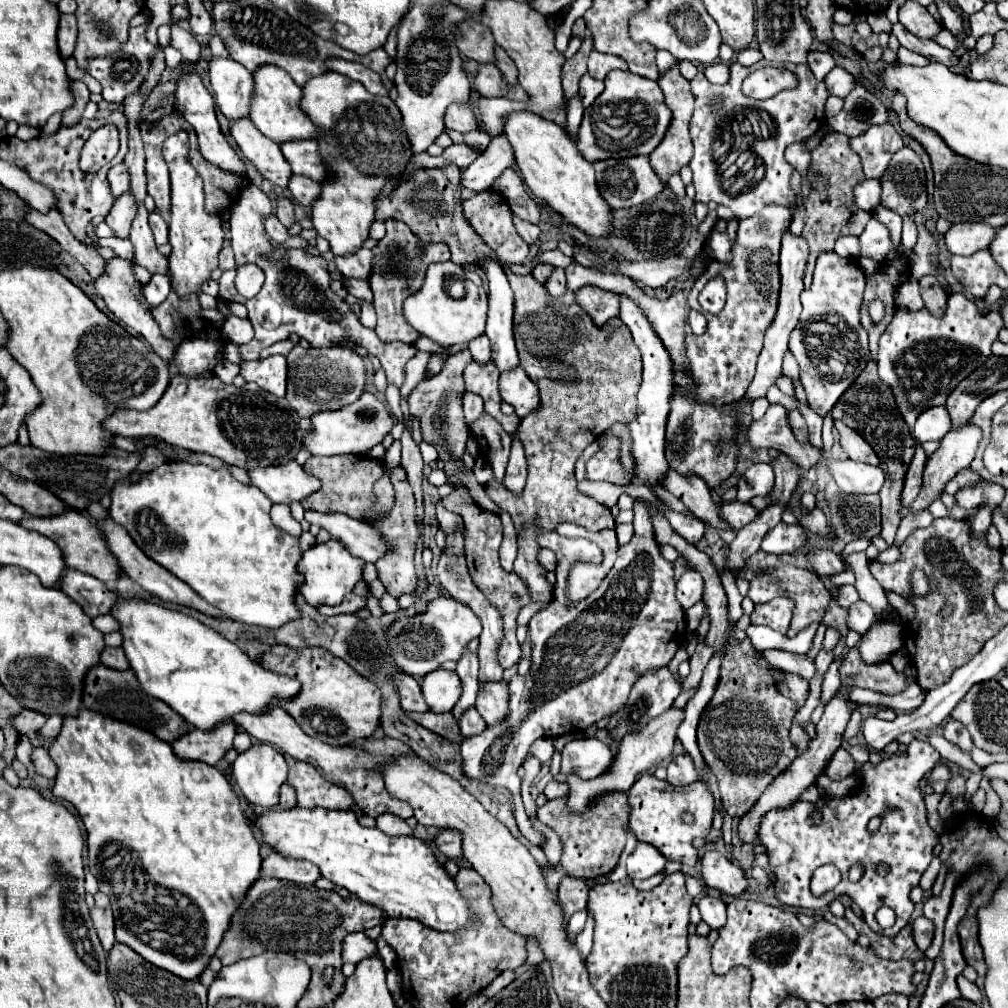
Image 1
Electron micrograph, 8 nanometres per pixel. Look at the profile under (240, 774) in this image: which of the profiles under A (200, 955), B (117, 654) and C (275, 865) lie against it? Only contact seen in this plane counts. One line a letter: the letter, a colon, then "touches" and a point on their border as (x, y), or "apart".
A: touches (235, 788)
B: apart
C: apart

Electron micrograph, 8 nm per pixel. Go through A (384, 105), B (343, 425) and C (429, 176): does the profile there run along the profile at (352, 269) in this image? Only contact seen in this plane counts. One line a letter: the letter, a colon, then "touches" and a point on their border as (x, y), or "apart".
A: touches (348, 253)
B: apart
C: apart

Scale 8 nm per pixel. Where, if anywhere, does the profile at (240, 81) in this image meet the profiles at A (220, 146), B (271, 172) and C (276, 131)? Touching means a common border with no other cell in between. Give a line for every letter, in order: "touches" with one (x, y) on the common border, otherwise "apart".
A: touches (212, 94)
B: touches (238, 117)
C: touches (251, 94)

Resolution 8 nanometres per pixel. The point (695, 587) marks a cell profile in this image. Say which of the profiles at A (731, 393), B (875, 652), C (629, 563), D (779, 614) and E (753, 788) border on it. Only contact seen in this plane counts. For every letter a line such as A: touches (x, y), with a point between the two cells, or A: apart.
A: apart
B: apart
C: touches (676, 597)
D: apart
E: touches (702, 580)

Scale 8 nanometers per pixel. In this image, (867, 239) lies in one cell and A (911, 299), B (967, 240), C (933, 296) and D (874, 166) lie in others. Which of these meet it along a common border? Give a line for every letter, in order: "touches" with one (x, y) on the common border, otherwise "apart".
A: apart
B: apart
C: apart
D: apart

